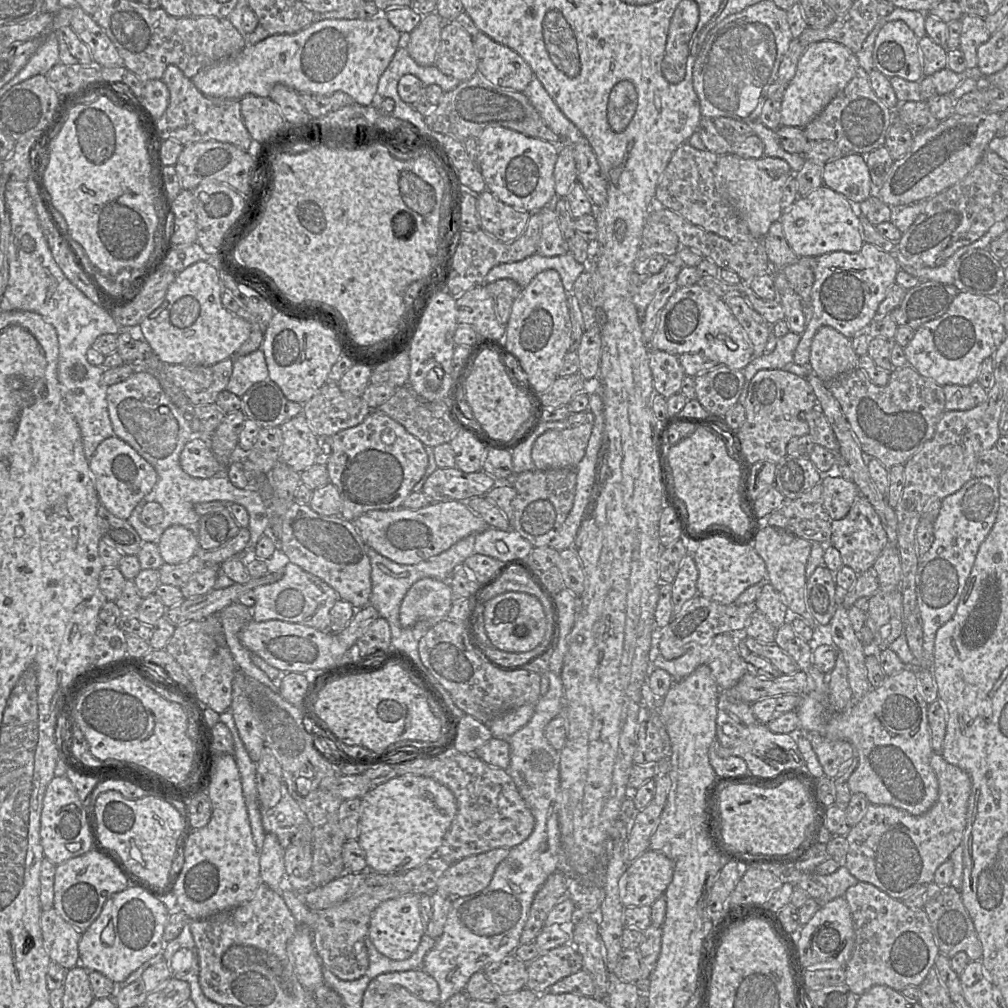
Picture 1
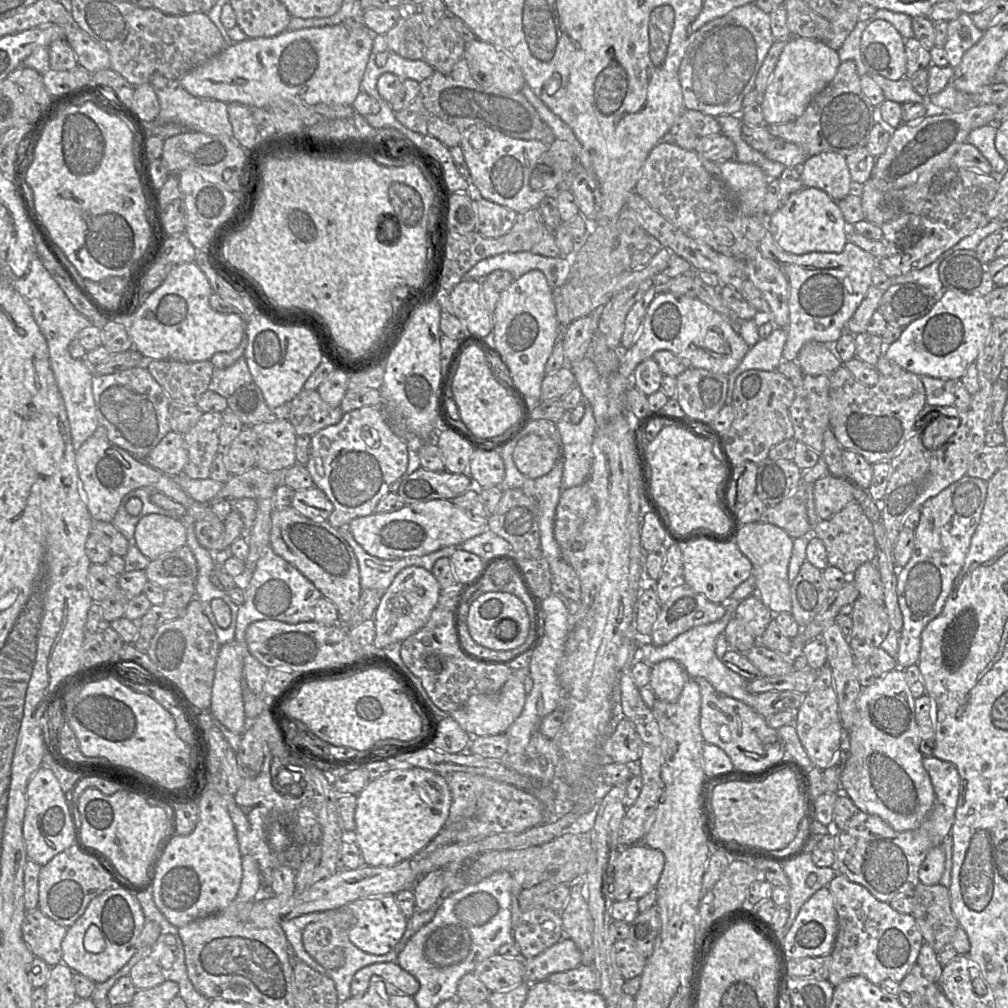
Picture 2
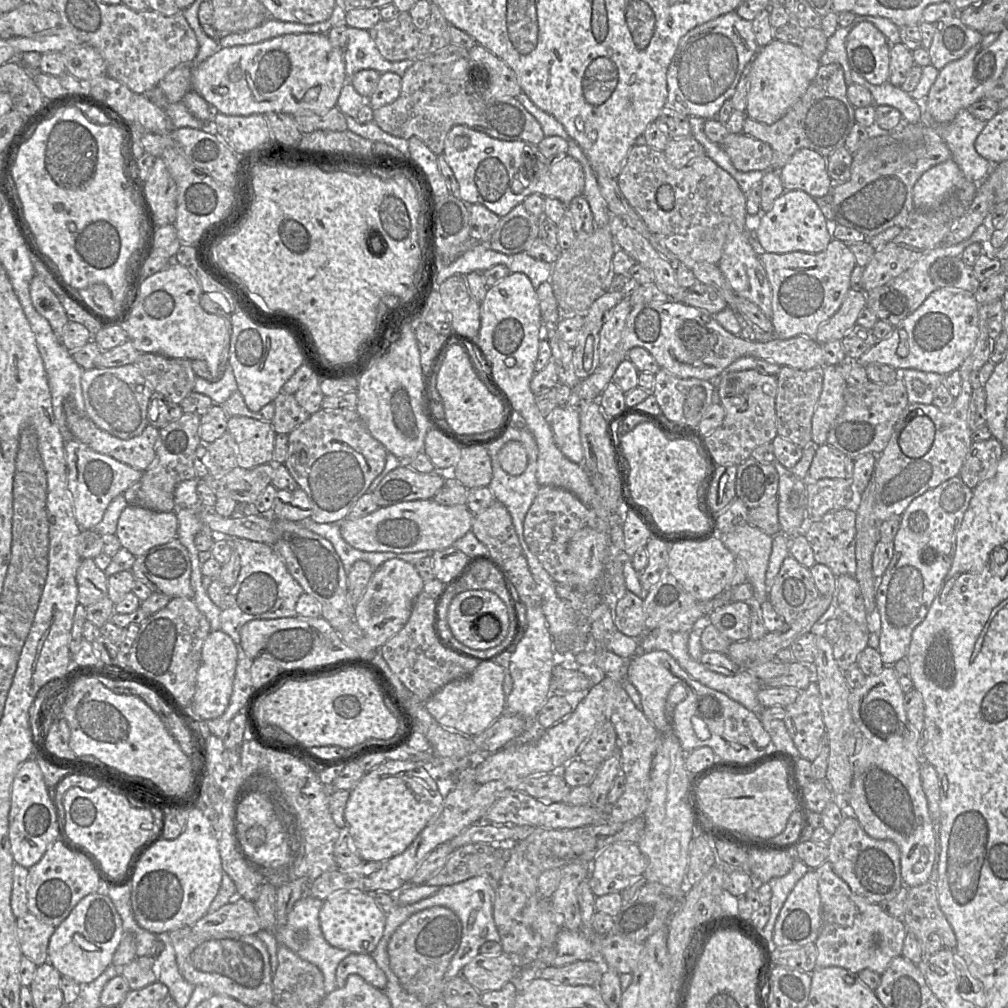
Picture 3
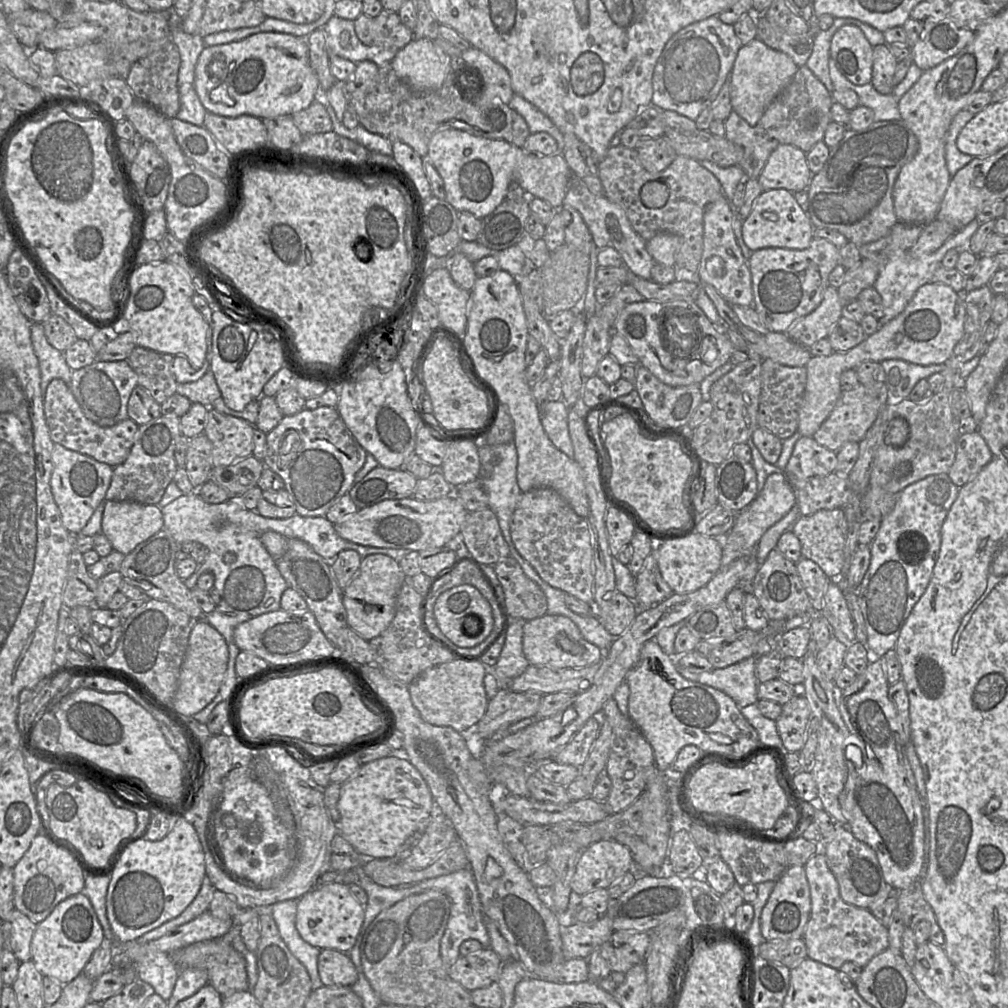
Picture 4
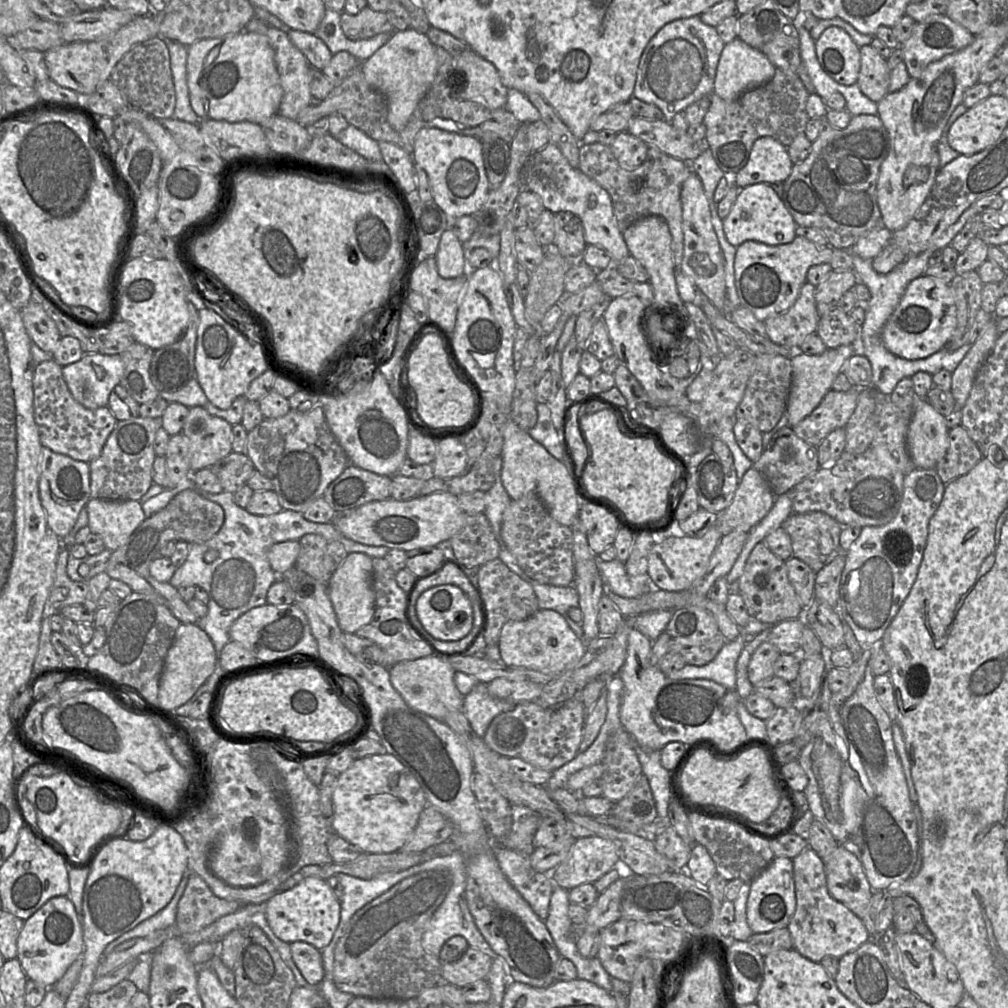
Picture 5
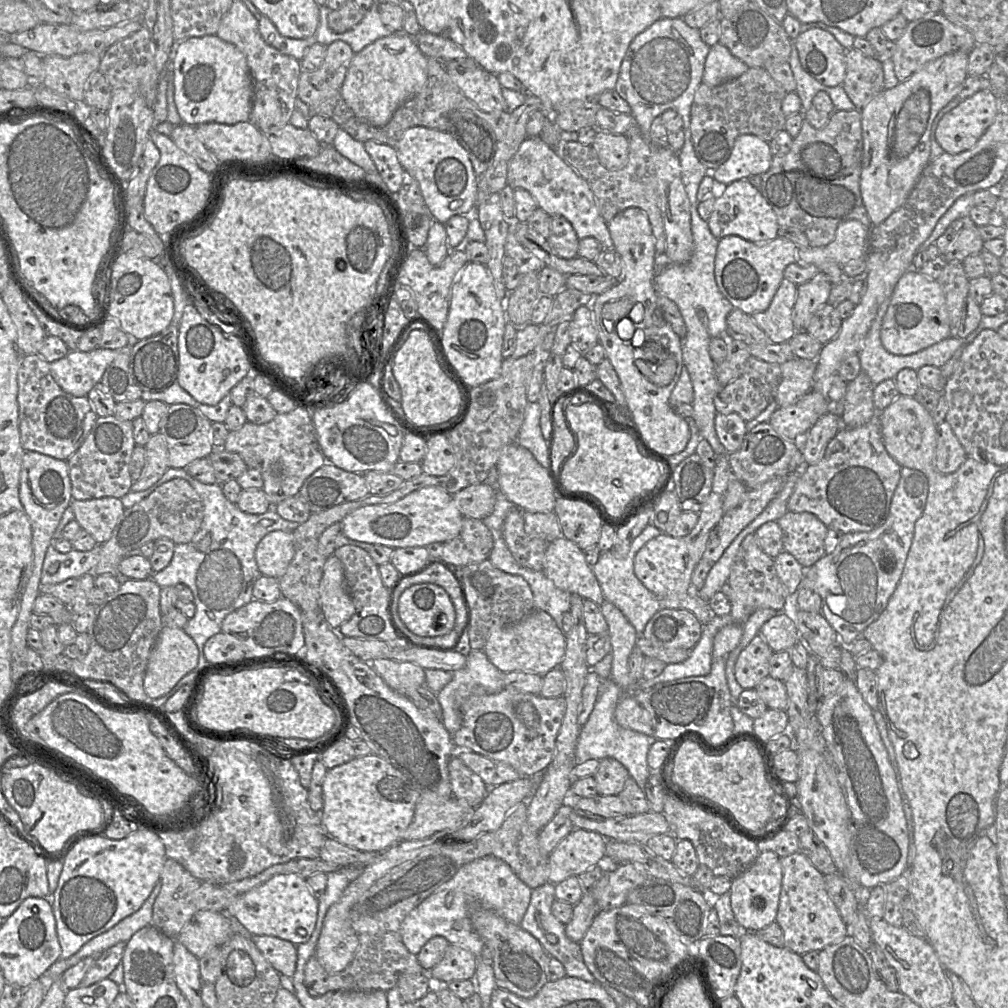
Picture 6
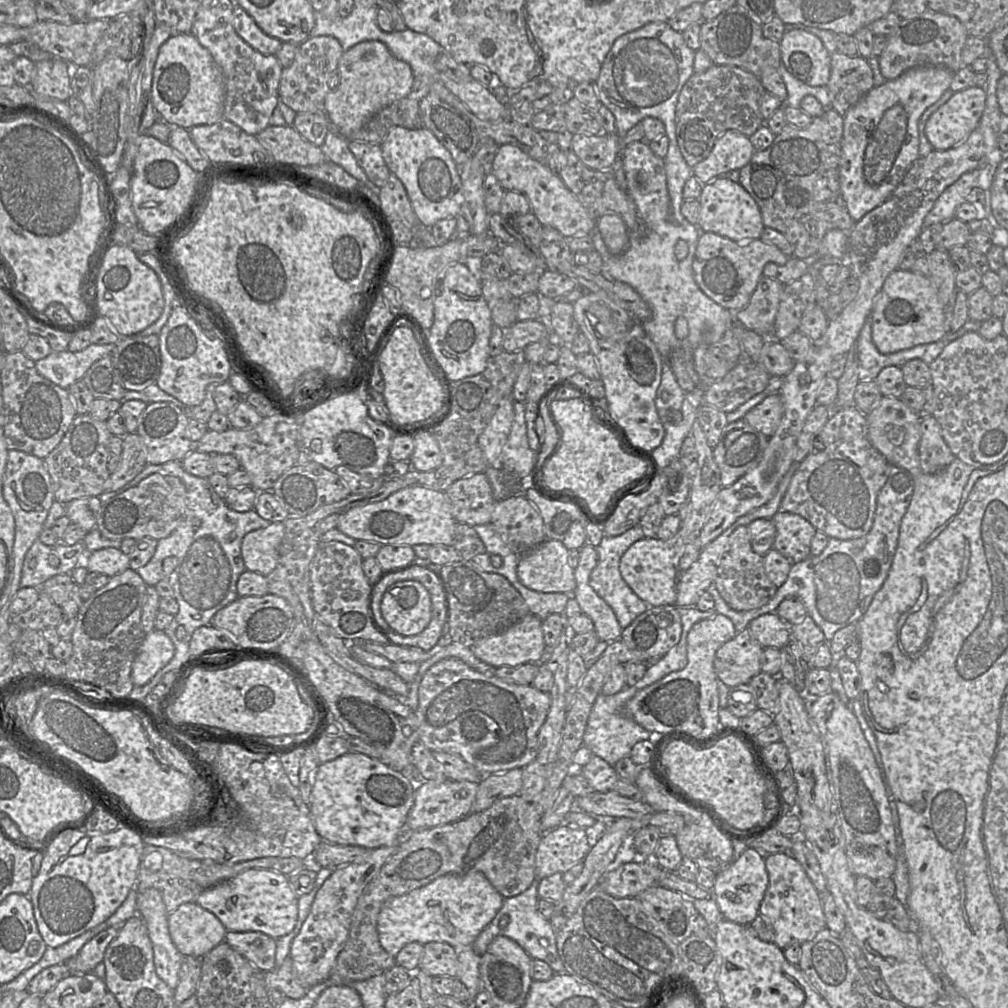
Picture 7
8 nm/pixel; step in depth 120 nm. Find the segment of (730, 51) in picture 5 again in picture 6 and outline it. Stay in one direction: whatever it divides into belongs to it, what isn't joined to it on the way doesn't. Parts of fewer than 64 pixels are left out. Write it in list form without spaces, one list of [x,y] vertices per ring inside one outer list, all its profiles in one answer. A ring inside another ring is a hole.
[[[718,43],[710,47],[705,61],[703,82],[709,86],[717,86],[741,76],[748,69],[745,63]]]

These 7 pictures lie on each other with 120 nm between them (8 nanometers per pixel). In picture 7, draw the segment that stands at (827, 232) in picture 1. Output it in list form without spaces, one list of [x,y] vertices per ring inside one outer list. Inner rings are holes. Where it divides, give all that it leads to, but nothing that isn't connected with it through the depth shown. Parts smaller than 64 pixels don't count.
[[[716,178],[704,184],[700,203],[700,217],[697,227],[735,242],[760,239],[765,228],[757,203],[739,183],[726,178]]]

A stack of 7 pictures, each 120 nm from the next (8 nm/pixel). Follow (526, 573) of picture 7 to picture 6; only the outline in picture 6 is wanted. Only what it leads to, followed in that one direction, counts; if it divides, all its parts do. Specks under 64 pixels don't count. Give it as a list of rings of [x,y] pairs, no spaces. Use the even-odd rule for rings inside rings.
[[[564,537],[550,542],[542,572],[556,587],[570,594],[598,604],[606,600],[585,552]]]

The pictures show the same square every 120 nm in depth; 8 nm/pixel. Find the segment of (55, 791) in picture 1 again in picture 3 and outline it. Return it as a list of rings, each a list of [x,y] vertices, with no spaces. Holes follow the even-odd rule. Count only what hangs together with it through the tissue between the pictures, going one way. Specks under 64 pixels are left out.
[[[35,759],[25,761],[17,770],[12,782],[8,817],[11,854],[15,864],[24,868],[29,869],[39,862],[47,848],[60,837],[57,812],[51,795]]]

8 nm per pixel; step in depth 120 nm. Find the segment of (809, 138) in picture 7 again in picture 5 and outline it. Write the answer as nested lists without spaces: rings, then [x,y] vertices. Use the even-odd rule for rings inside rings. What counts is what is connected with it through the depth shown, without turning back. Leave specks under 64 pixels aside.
[[[877,114],[854,115],[847,127],[831,128],[812,142],[808,157],[793,165],[786,180],[770,185],[798,226],[819,229],[830,247],[849,250],[868,232],[883,227],[876,187],[890,141]]]

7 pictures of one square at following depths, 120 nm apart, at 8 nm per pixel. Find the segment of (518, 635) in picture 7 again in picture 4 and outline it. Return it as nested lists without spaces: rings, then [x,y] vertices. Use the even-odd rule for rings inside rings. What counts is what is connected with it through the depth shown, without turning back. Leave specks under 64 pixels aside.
[[[545,614],[525,621],[523,627],[523,653],[533,666],[547,666],[556,669],[582,668],[599,662],[605,651],[588,642],[577,626],[562,615]]]

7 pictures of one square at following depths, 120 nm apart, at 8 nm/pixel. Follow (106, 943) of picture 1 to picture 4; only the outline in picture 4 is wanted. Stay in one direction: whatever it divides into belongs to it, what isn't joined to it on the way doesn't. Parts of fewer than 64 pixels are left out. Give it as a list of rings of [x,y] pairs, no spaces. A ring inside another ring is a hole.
[[[82,893],[76,894],[60,902],[45,920],[37,924],[31,940],[31,961],[44,977],[67,984],[82,974],[85,965],[104,938],[103,927],[90,900]]]

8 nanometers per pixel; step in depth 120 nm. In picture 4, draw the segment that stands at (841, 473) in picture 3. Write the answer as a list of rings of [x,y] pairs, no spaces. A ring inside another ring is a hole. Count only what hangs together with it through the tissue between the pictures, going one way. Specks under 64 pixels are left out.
[[[800,436],[783,472],[797,491],[809,478],[827,475],[836,470],[836,452],[820,445],[812,437]]]

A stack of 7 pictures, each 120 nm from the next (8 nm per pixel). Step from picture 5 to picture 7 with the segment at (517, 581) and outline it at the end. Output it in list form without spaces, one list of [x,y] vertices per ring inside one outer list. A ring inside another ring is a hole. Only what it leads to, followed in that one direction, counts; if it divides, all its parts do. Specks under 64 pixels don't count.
[[[471,560],[443,565],[437,569],[437,573],[442,581],[447,600],[446,636],[454,643],[472,647],[477,641],[503,632],[527,616],[535,616],[530,614],[528,604],[507,578],[482,570]]]

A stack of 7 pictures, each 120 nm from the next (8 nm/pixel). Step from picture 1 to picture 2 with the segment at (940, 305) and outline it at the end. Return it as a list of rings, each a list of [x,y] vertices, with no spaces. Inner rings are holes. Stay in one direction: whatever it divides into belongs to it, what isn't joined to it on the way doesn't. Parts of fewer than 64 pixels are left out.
[[[916,283],[894,284],[883,292],[878,311],[888,323],[906,327],[928,314],[943,292]]]

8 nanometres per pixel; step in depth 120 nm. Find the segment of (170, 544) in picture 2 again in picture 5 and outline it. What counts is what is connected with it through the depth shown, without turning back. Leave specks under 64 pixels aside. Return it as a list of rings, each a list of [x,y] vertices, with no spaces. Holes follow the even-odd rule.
[[[91,499],[85,506],[91,533],[97,534],[106,549],[117,550],[147,518],[142,502]]]

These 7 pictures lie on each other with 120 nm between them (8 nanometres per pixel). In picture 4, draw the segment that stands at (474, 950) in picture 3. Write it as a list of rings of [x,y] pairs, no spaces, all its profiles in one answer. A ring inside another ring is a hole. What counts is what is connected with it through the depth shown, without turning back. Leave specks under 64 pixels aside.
[[[469,868],[461,869],[451,874],[426,879],[415,883],[407,884],[412,894],[421,893],[430,889],[441,890],[448,895],[451,900],[450,916],[447,929],[441,940],[440,954],[443,964],[448,968],[460,957],[461,944],[470,939],[478,940],[484,948],[489,948],[490,936],[484,923],[483,909],[480,902],[477,885],[474,876]]]

